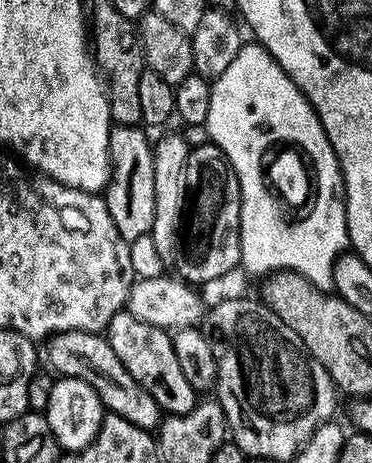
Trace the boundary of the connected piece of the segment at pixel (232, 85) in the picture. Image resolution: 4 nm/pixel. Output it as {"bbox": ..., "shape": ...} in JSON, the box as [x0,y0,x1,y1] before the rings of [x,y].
{"bbox":[204,42,350,290],"shape":[[[256,42],[242,43],[239,54],[231,61],[231,66],[223,70],[216,80],[212,81],[211,110],[207,114],[204,127],[209,131],[208,139],[218,144],[223,154],[229,159],[229,165],[235,170],[237,181],[241,187],[241,263],[256,278],[264,278],[271,272],[298,272],[307,278],[316,288],[329,290],[333,287],[333,263],[350,247],[349,231],[345,208],[317,208],[317,216],[313,220],[305,220],[301,228],[285,228],[281,220],[277,220],[277,212],[273,212],[273,200],[265,196],[265,188],[261,188],[261,176],[257,176],[257,156],[253,152],[261,152],[261,144],[253,144],[253,108],[285,108],[285,100],[293,100],[301,91],[291,82],[289,75],[273,60],[273,56]]]}

